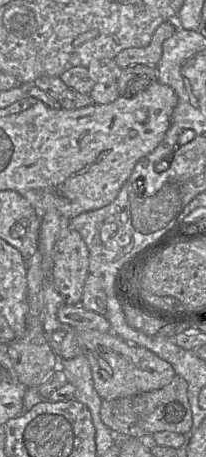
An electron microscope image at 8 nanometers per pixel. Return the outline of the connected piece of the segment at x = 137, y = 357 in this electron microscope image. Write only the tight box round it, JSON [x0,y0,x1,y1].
[76,330,176,400]

